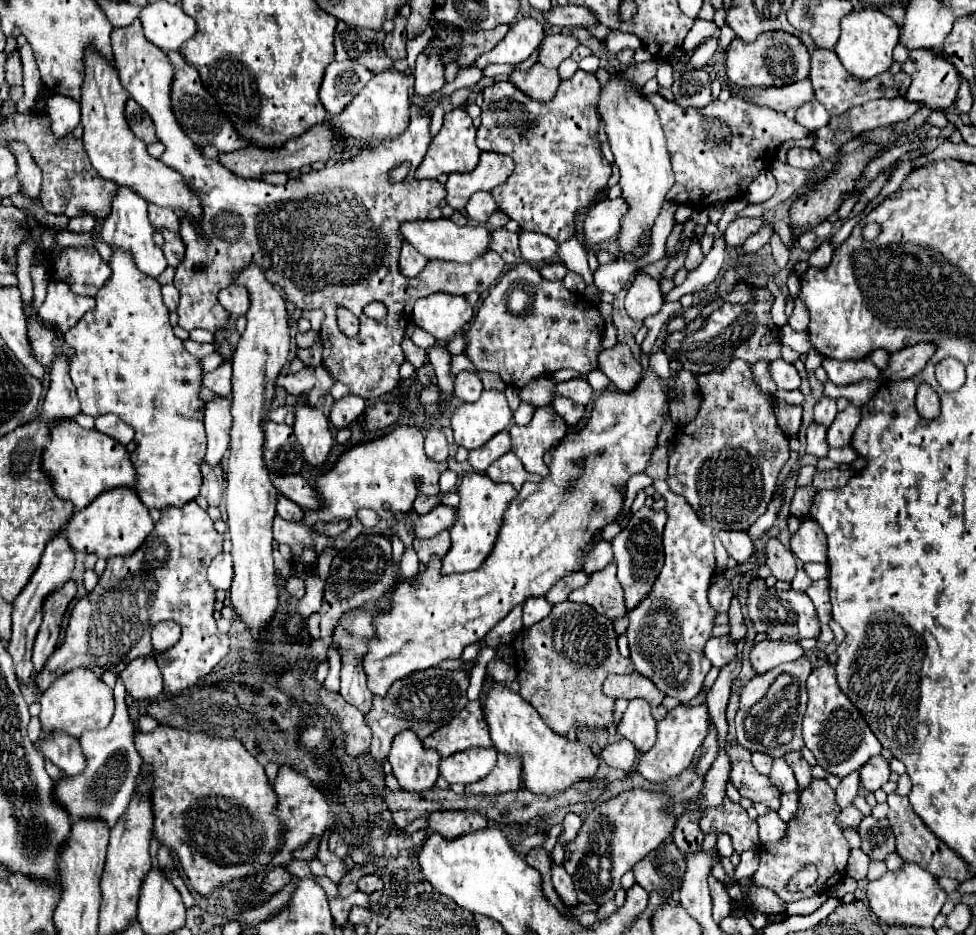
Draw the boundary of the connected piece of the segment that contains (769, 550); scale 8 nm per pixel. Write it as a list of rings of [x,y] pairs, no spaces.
[[[772,538],[766,542],[766,566],[770,568],[772,576],[782,582],[792,582],[796,574],[796,558],[794,554],[780,544],[780,540]]]

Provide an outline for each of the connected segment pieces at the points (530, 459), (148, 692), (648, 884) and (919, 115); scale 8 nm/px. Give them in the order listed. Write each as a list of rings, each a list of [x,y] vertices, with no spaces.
[[[536,408],[532,420],[526,426],[512,426],[512,452],[522,460],[528,472],[548,476],[548,468],[542,460],[544,452],[560,442],[568,432],[564,420],[552,408]]]
[[[150,656],[132,660],[120,674],[126,690],[132,698],[156,698],[162,692],[162,674],[156,660]]]
[[[660,844],[634,864],[634,880],[646,892],[654,890],[678,890],[684,874],[684,854],[674,844]]]
[[[920,48],[920,50],[912,50],[908,60],[902,64],[902,72],[910,74],[912,78],[912,84],[906,92],[906,100],[910,102],[918,102],[920,104],[920,110],[910,118],[906,120],[904,124],[900,126],[894,126],[894,132],[900,134],[900,136],[910,136],[914,134],[916,128],[924,126],[924,122],[928,120],[928,116],[934,112],[934,110],[948,110],[950,106],[956,104],[958,100],[958,90],[960,90],[960,72],[956,70],[956,66],[950,62],[950,58],[940,52],[940,50],[932,50],[932,48]]]

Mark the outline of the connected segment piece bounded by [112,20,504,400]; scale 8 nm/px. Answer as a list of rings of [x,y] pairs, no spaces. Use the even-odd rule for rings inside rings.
[[[134,20],[130,26],[114,28],[112,30],[112,50],[116,56],[116,70],[120,76],[122,86],[134,98],[140,102],[140,106],[150,114],[156,126],[158,140],[166,146],[160,160],[170,166],[172,170],[180,172],[188,186],[192,186],[194,192],[198,192],[202,206],[204,206],[204,218],[202,218],[202,232],[204,238],[198,238],[194,232],[194,226],[188,218],[180,220],[180,236],[186,244],[186,256],[184,262],[176,268],[174,286],[180,290],[180,304],[178,304],[178,326],[184,330],[204,328],[210,332],[220,330],[228,322],[228,312],[218,302],[218,292],[226,288],[236,272],[250,262],[256,262],[262,266],[266,278],[280,286],[286,298],[298,306],[300,310],[312,310],[320,308],[324,310],[326,318],[320,330],[320,338],[324,342],[324,368],[330,372],[330,376],[350,388],[352,394],[362,396],[366,400],[378,400],[380,396],[392,392],[400,382],[400,364],[404,362],[404,352],[400,348],[400,342],[404,338],[406,326],[410,324],[412,306],[418,298],[430,296],[434,292],[446,292],[446,294],[460,294],[466,296],[470,292],[482,294],[492,286],[492,282],[498,280],[498,276],[504,270],[504,260],[488,250],[488,254],[478,256],[476,260],[468,264],[456,264],[456,262],[428,262],[426,268],[414,278],[407,278],[398,272],[398,268],[390,268],[390,256],[382,254],[398,254],[402,246],[402,238],[398,236],[398,222],[404,220],[416,220],[416,218],[428,218],[428,212],[438,206],[446,198],[446,188],[438,180],[416,180],[414,172],[420,166],[420,162],[426,155],[430,146],[430,112],[428,108],[410,106],[410,122],[404,134],[396,138],[388,138],[380,142],[378,146],[372,146],[368,150],[360,150],[354,158],[348,158],[344,162],[330,162],[324,170],[300,174],[298,178],[292,178],[284,186],[274,186],[264,180],[242,180],[222,166],[218,166],[216,160],[210,160],[202,156],[200,148],[192,144],[192,140],[180,130],[172,110],[170,110],[170,98],[168,90],[172,84],[172,64],[168,62],[166,54],[152,46],[144,34],[140,20]],[[404,160],[412,162],[410,174],[406,180],[392,184],[388,182],[388,172],[402,164]],[[370,302],[384,302],[388,308],[388,316],[382,320],[372,320],[364,314],[364,306]],[[336,306],[348,308],[354,316],[360,320],[360,330],[356,338],[348,338],[342,334],[336,326]]]

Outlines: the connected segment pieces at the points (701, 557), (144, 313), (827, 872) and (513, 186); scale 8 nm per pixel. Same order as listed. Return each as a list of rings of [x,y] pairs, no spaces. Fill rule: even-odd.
[[[656,480],[654,488],[666,500],[668,522],[664,528],[664,566],[654,580],[650,594],[628,612],[628,644],[634,668],[650,678],[666,696],[690,702],[702,688],[704,676],[712,668],[704,656],[704,646],[712,638],[716,626],[716,610],[708,600],[710,580],[716,572],[714,532],[696,518],[694,510],[674,494],[664,480]]]
[[[112,250],[112,278],[96,294],[96,308],[86,312],[84,318],[64,334],[66,344],[76,350],[70,358],[70,378],[76,386],[84,414],[100,416],[110,412],[134,428],[136,452],[132,452],[130,460],[136,470],[136,492],[144,506],[158,510],[164,506],[182,506],[200,492],[202,474],[198,464],[206,454],[206,434],[202,424],[204,402],[198,398],[202,374],[200,362],[192,358],[184,350],[182,340],[172,334],[168,308],[164,306],[158,280],[140,274],[128,252]]]
[[[814,780],[808,786],[808,790],[802,790],[798,814],[788,822],[788,830],[786,830],[784,838],[780,838],[778,842],[760,846],[760,866],[752,876],[754,884],[760,888],[768,888],[768,890],[776,892],[784,902],[804,900],[804,898],[810,898],[818,892],[826,892],[832,886],[836,886],[844,878],[846,862],[850,856],[848,840],[844,838],[842,830],[836,826],[838,812],[840,812],[840,806],[834,800],[834,790],[828,786],[826,780]],[[804,864],[814,864],[818,868],[818,880],[814,886],[806,888],[806,892],[792,894],[784,888],[784,884]]]
[[[578,70],[570,80],[562,80],[558,94],[552,102],[540,104],[532,102],[526,94],[520,94],[512,82],[496,82],[484,90],[482,104],[482,124],[478,128],[478,148],[508,154],[514,158],[514,172],[508,180],[492,190],[492,196],[508,218],[516,220],[522,230],[542,232],[554,238],[558,244],[574,234],[574,214],[580,206],[592,204],[596,190],[604,188],[610,178],[610,164],[604,160],[598,146],[598,116],[596,98],[600,94],[600,82],[592,72]]]

